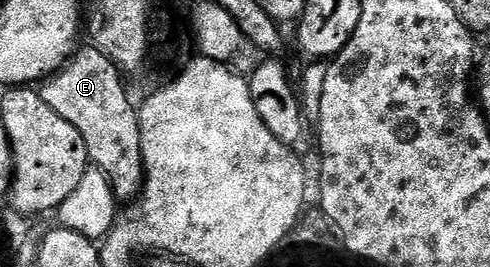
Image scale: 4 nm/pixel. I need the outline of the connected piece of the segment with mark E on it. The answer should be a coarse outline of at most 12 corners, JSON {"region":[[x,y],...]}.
{"region":[[82,46],[40,84],[118,204],[145,189],[121,68]]}

